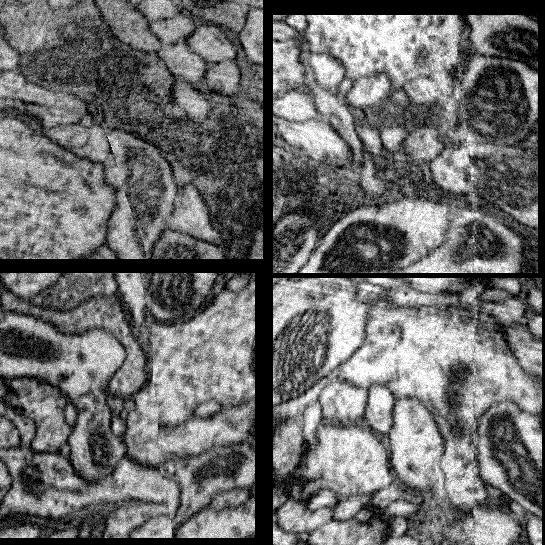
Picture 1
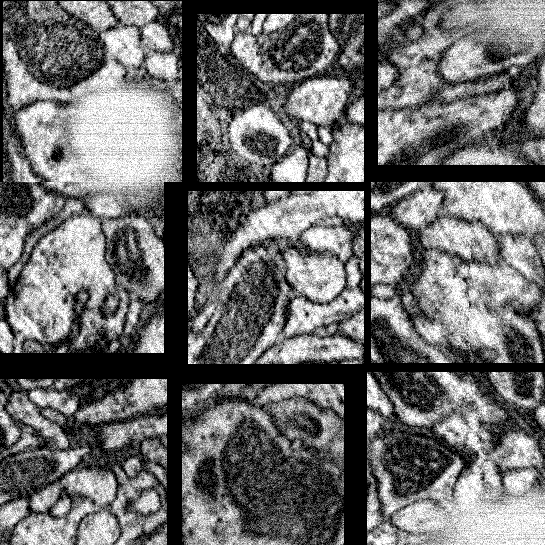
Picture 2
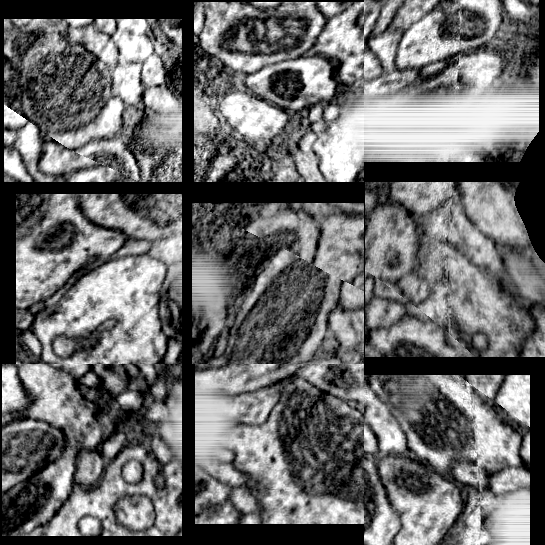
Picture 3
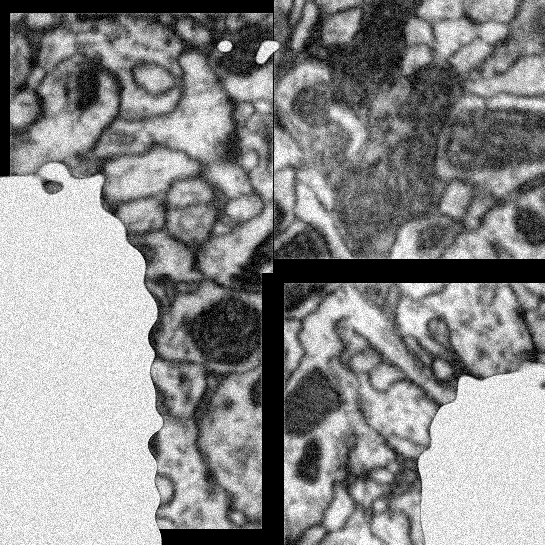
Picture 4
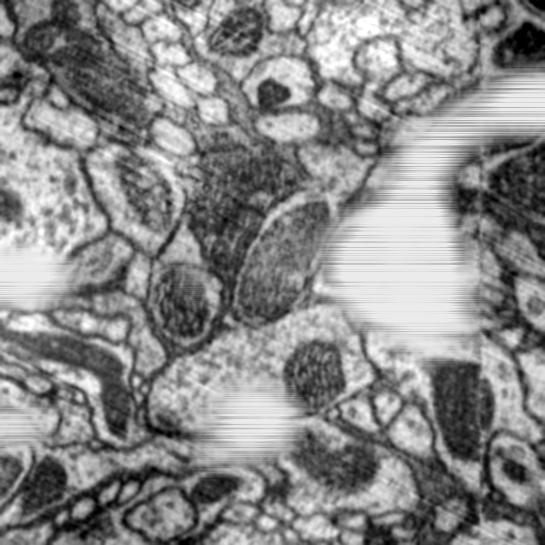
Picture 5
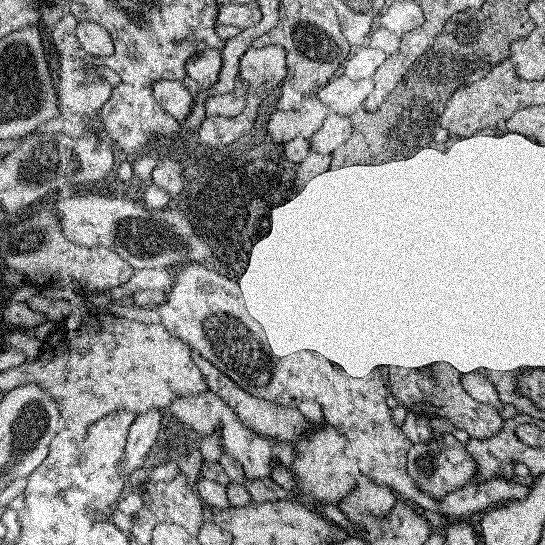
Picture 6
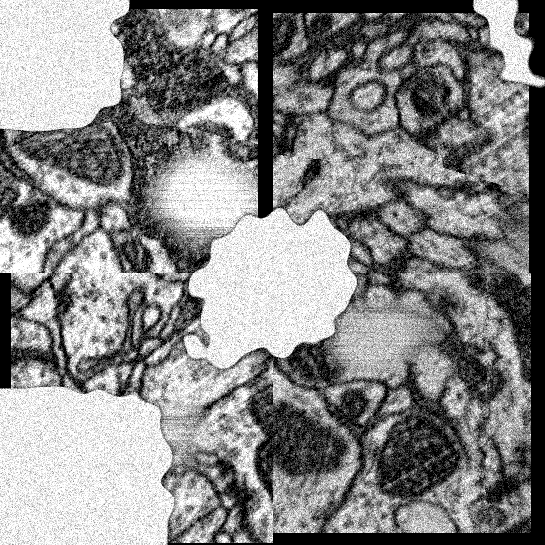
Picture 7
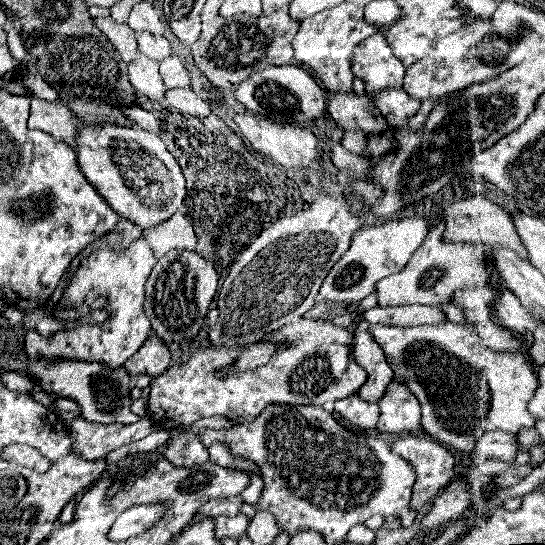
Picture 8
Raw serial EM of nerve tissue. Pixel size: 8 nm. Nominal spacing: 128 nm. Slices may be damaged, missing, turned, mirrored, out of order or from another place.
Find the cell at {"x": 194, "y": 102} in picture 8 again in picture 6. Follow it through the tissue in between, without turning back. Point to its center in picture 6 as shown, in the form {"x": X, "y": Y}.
{"x": 282, "y": 127}

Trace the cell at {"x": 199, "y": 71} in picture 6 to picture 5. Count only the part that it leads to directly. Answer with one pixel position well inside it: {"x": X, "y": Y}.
{"x": 332, "y": 95}

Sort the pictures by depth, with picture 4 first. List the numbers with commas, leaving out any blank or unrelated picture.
4, 7, 2, 3, 8, 5, 1, 6

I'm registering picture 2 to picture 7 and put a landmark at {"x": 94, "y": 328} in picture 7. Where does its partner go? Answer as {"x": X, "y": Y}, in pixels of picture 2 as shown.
{"x": 46, "y": 319}

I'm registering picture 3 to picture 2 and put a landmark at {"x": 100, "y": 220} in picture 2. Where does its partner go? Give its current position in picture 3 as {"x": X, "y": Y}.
{"x": 150, "y": 254}

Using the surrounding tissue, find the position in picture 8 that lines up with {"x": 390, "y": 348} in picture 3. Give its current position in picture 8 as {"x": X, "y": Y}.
{"x": 383, "y": 336}

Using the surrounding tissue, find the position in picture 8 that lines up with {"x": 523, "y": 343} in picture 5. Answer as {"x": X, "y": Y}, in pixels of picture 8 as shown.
{"x": 528, "y": 342}

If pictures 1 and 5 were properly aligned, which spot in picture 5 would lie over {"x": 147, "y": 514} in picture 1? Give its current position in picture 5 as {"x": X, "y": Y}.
{"x": 163, "y": 488}

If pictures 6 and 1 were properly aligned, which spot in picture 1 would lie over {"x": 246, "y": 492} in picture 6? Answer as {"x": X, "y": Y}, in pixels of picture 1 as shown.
{"x": 281, "y": 501}

